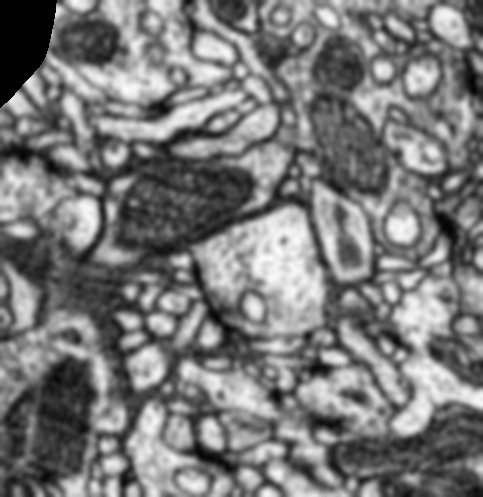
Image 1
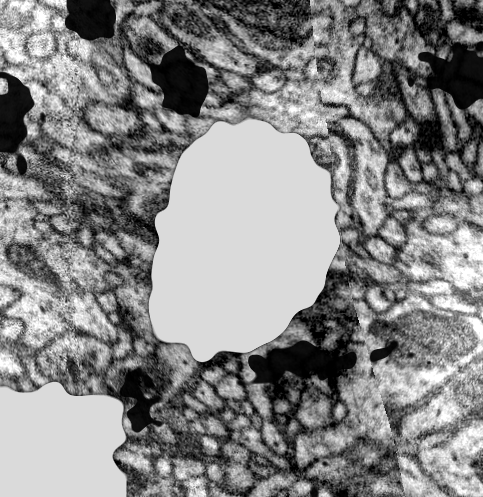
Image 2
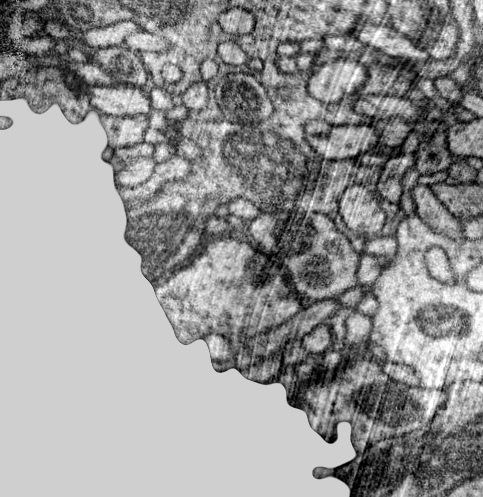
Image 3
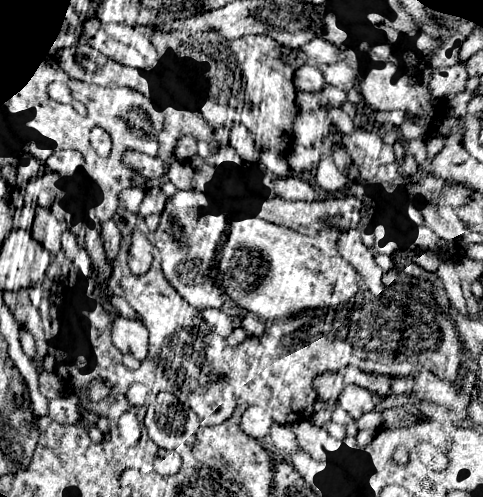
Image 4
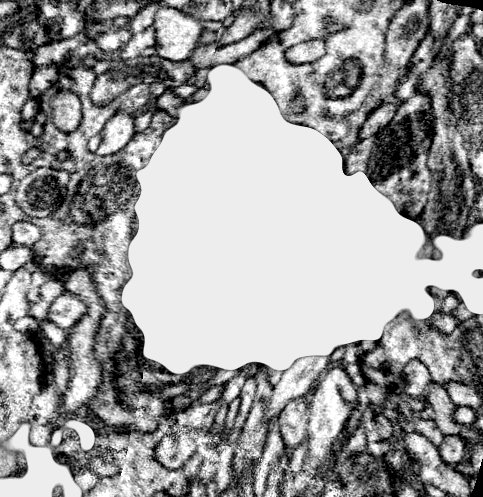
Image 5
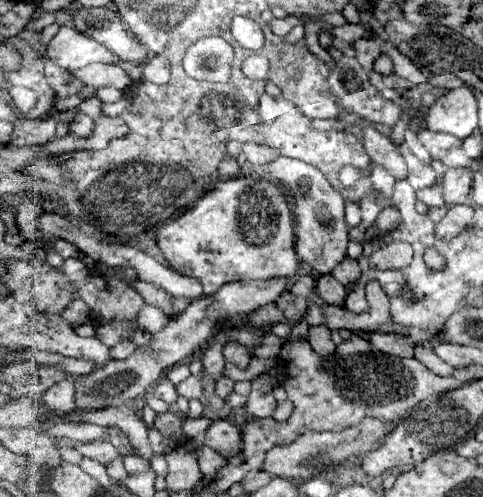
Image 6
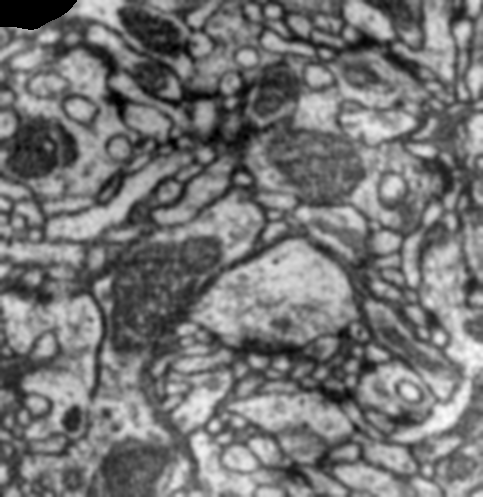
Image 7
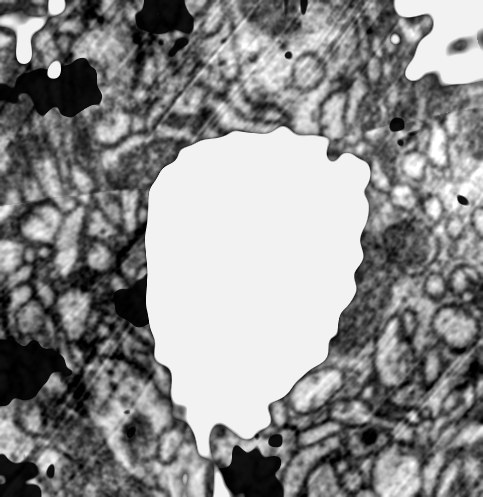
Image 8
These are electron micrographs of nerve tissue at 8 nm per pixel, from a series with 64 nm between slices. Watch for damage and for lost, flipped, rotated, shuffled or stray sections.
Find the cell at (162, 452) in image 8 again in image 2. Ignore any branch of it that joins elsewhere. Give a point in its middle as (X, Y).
(461, 304)

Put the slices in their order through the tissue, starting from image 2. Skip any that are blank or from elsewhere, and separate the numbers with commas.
2, 6, 4, 5, 3, 8, 1, 7

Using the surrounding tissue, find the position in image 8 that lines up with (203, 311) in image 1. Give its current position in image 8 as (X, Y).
(119, 246)

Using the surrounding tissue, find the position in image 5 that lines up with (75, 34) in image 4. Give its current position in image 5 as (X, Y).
(437, 18)

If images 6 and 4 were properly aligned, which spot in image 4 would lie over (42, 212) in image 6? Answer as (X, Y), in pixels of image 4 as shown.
(475, 348)

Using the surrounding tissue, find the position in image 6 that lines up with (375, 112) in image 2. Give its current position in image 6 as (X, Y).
(324, 151)

